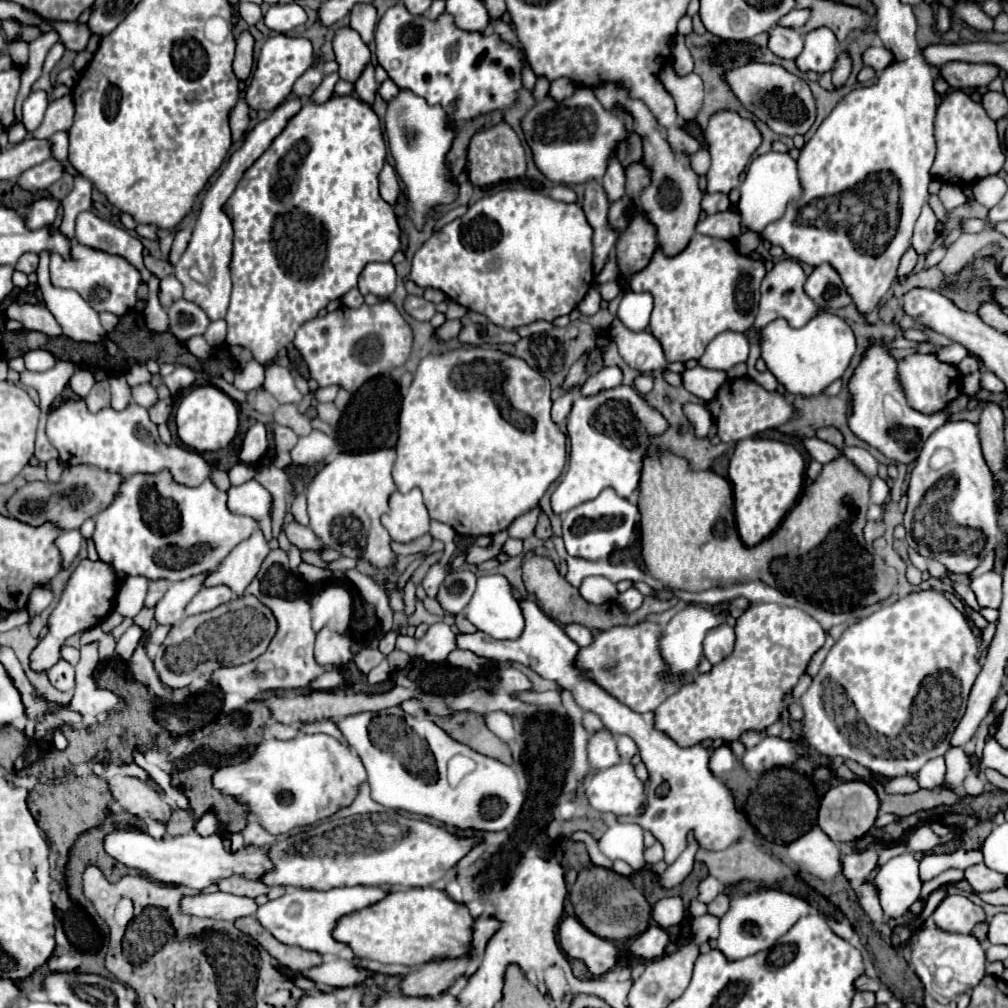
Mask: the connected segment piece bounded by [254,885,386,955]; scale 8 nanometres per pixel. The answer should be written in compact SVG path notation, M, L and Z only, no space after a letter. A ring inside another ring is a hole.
M342 887L342 889L330 889L330 891L306 891L306 889L288 889L282 897L268 901L266 905L260 905L256 909L256 919L260 925L272 933L278 941L286 945L298 945L302 949L312 949L318 953L340 953L346 949L346 945L334 941L332 929L336 921L348 913L360 911L376 901L380 901L386 895L380 887Z

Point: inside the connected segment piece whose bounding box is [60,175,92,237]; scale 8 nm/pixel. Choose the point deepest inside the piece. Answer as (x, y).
(80, 199)

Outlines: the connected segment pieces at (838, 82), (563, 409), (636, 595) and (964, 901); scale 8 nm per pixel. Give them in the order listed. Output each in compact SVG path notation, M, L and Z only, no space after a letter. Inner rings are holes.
M842 51L832 69L834 69L834 85L842 87L842 83L846 83L846 79L852 73L852 57L846 51Z
M580 385L572 387L570 391L564 391L562 397L558 397L558 399L554 401L554 405L552 405L552 419L554 419L558 425L562 425L562 423L566 421L570 409L572 409L572 403L574 403L574 399L576 399L578 393L580 393Z
M628 589L628 591L620 593L616 601L618 601L618 605L620 605L620 609L622 609L624 613L632 613L632 611L636 611L636 609L642 605L644 595L642 595L638 589Z
M948 895L932 915L936 927L948 933L970 933L986 919L982 907L974 905L964 895Z

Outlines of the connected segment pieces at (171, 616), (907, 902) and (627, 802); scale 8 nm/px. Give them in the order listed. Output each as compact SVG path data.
M200 573L200 575L192 575L188 579L182 579L182 581L176 581L176 583L170 583L166 595L160 599L160 603L156 605L156 611L154 611L154 619L160 623L160 625L174 625L178 621L184 619L184 609L186 605L190 603L190 599L202 589L204 585L204 575L206 573Z
M910 853L892 857L876 871L872 885L878 889L880 907L888 917L900 917L908 913L908 907L920 897L922 889L918 861Z
M630 761L594 773L590 779L590 803L602 813L632 817L642 815L648 807L644 783L636 777Z

